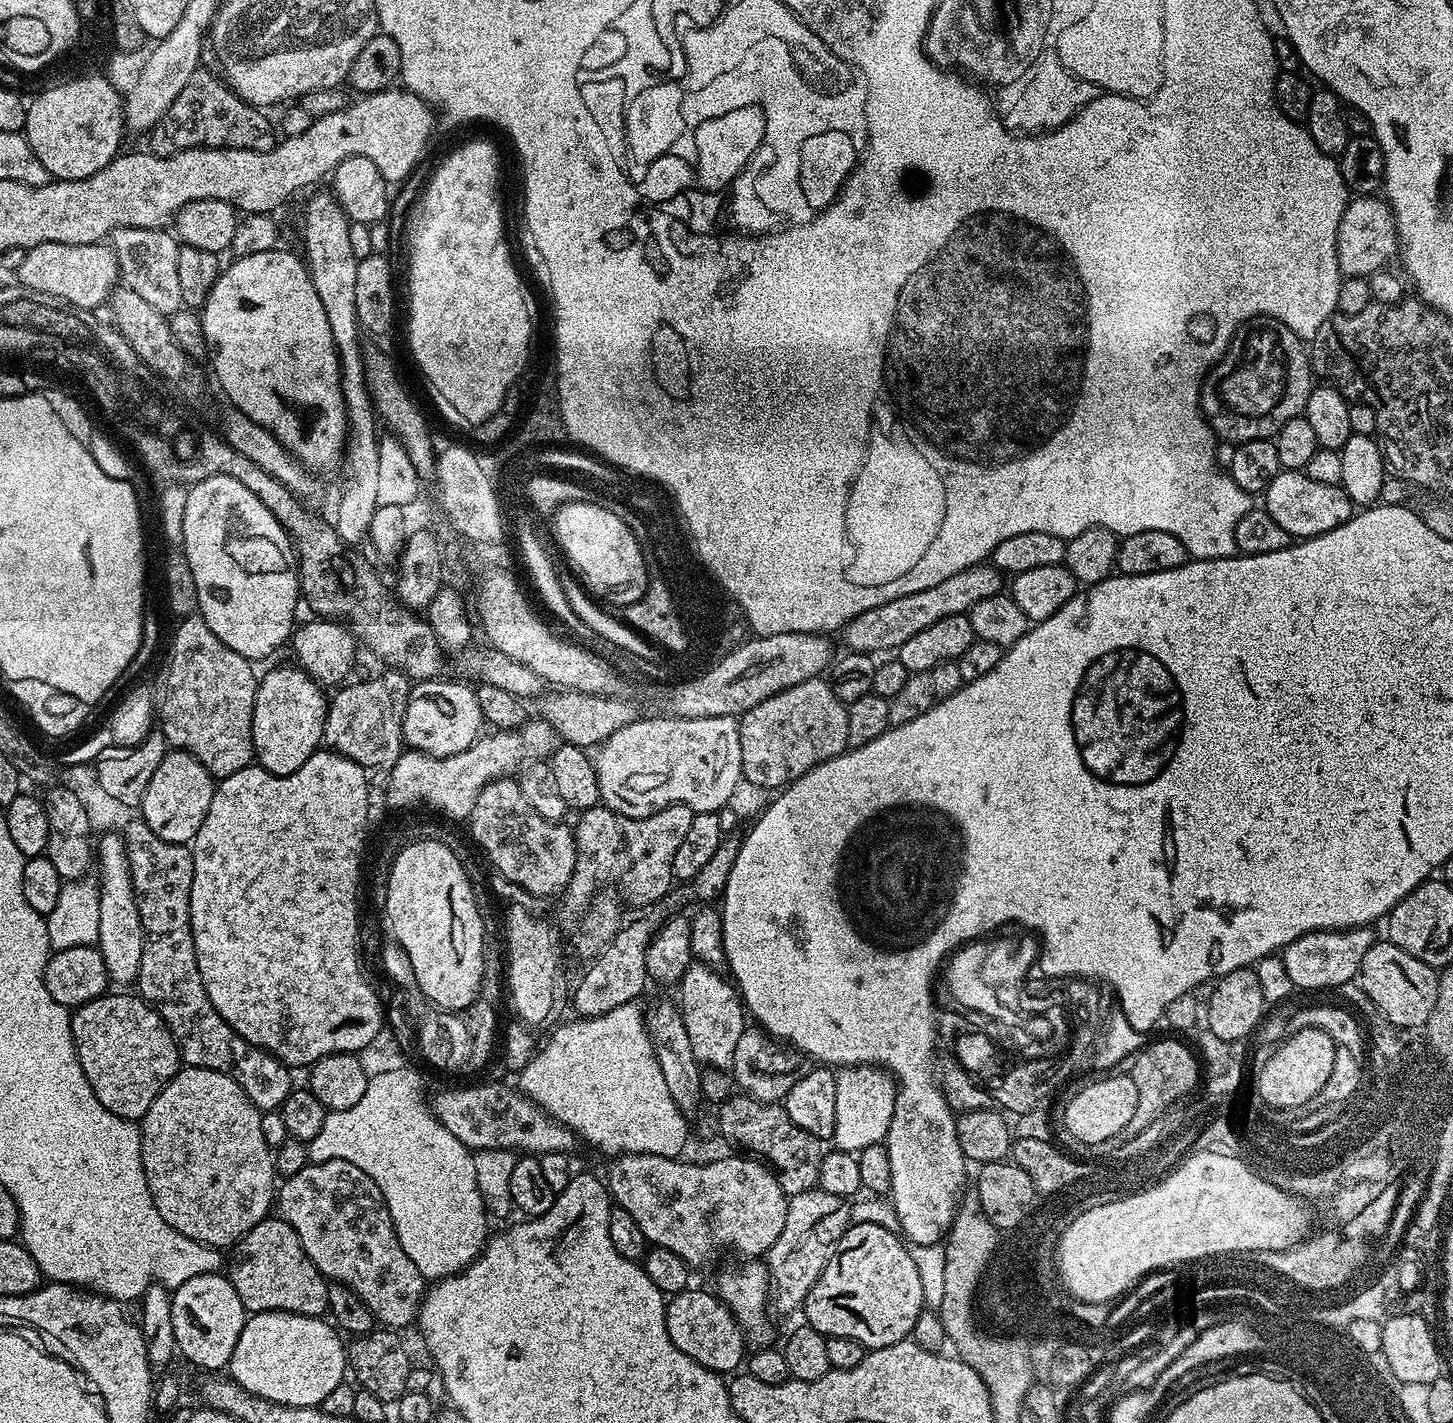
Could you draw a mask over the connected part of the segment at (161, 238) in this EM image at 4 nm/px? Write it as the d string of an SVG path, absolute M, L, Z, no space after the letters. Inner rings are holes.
M124 227L112 234L110 244L118 258L125 287L133 289L164 315L172 315L183 307L178 273L180 244L173 233L167 229Z

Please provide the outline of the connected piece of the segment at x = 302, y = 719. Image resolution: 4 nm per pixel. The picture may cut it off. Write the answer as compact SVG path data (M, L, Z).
M299 666L272 668L256 685L252 750L259 767L275 776L294 774L321 747L328 703L325 689Z

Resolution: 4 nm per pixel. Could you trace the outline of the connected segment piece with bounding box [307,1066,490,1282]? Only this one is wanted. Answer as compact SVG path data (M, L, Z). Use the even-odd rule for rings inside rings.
M407 1066L400 1070L387 1071L386 1074L378 1074L377 1077L369 1076L366 1094L362 1094L362 1099L355 1106L350 1106L350 1110L329 1112L328 1117L322 1122L322 1130L318 1130L318 1134L314 1134L314 1138L307 1141L308 1159L314 1164L331 1160L345 1160L354 1162L354 1166L358 1166L358 1170L366 1170L366 1174L370 1174L370 1178L374 1178L378 1190L382 1190L382 1198L386 1198L386 1206L390 1210L390 1218L394 1222L396 1237L398 1242L402 1242L402 1250L406 1250L406 1258L410 1258L410 1262L414 1262L414 1266L418 1266L425 1281L435 1282L444 1280L447 1276L453 1276L455 1272L461 1272L465 1266L476 1261L476 1257L480 1255L480 1251L484 1249L490 1236L490 1231L488 1232L490 1213L485 1208L484 1199L478 1190L478 1178L474 1178L473 1153L462 1142L458 1142L458 1138L454 1138L454 1134L450 1134L450 1130L446 1130L446 1126L442 1126L442 1122L438 1122L438 1118L432 1113L429 1101L427 1099L424 1101L424 1080L412 1068L412 1066Z

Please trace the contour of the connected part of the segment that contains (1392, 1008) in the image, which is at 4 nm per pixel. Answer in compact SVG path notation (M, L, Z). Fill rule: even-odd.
M1384 938L1366 950L1358 982L1367 986L1376 1003L1381 1004L1392 1020L1400 1021L1400 1024L1417 1024L1428 1014L1436 997L1436 980L1433 980L1436 972L1437 969L1431 968L1426 962L1418 962L1418 958L1406 954L1406 950Z

